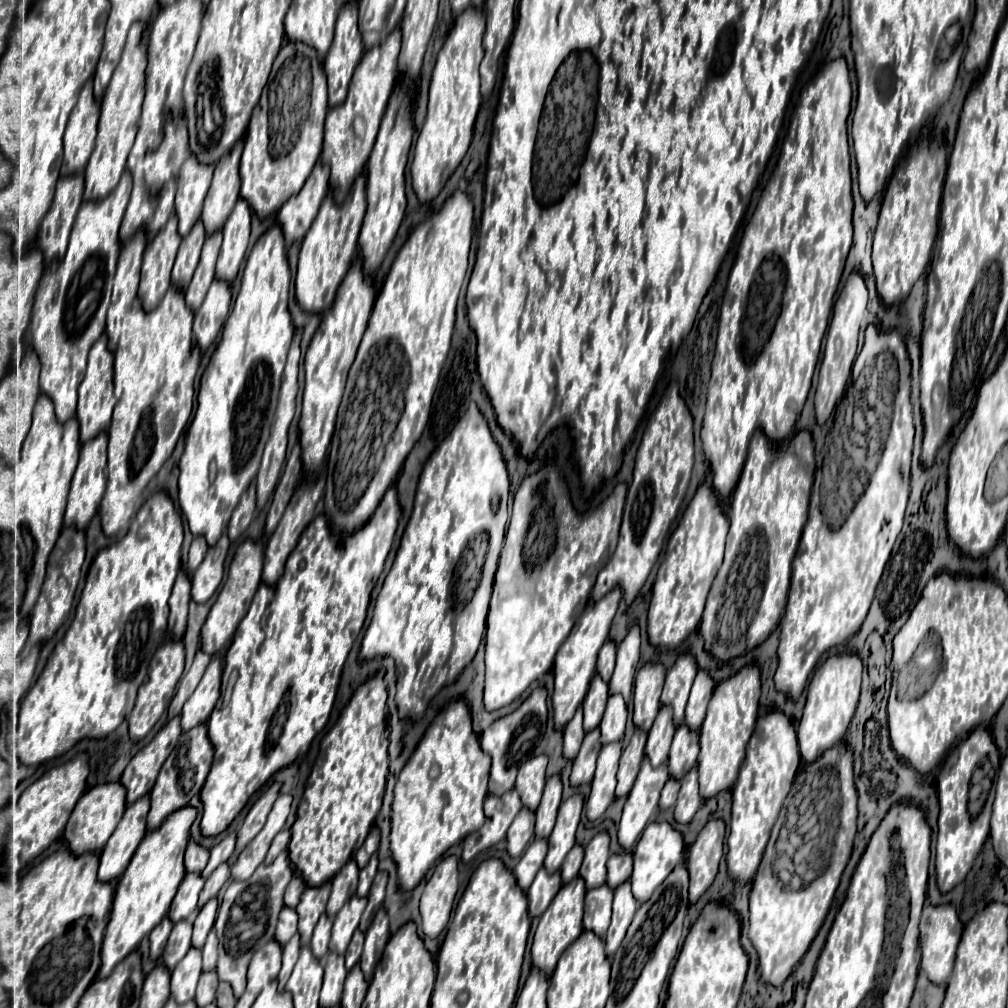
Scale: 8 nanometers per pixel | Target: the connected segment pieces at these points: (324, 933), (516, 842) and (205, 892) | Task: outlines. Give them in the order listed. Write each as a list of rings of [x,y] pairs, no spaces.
[[[324,914],[314,930],[314,936],[312,936],[312,942],[310,942],[310,948],[312,948],[312,954],[322,960],[326,954],[328,954],[328,944],[330,944],[330,930],[332,930],[332,920]]]
[[[522,808],[520,816],[516,816],[512,828],[508,830],[508,854],[512,858],[520,858],[532,838],[534,838],[534,812]]]
[[[220,864],[220,868],[216,868],[216,872],[212,872],[212,876],[206,880],[202,892],[200,892],[200,900],[198,900],[198,910],[210,900],[216,898],[220,888],[226,884],[226,880],[230,878],[230,868],[228,864]]]

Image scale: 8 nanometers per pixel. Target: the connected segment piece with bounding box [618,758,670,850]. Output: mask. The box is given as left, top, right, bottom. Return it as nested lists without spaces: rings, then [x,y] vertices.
[[[648,758],[642,760],[640,774],[634,782],[632,792],[626,798],[624,814],[618,828],[618,842],[624,850],[630,850],[642,836],[644,828],[648,826],[652,814],[658,808],[660,792],[668,778],[670,774],[666,764],[662,764],[660,768],[652,768]]]

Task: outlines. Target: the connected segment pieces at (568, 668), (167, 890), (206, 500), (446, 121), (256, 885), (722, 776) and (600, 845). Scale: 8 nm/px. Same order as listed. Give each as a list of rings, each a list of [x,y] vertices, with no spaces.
[[[614,588],[610,594],[606,594],[600,602],[590,602],[586,606],[586,610],[582,612],[580,620],[574,624],[570,636],[566,638],[566,642],[560,646],[558,654],[556,654],[556,662],[554,662],[554,692],[552,692],[552,706],[554,706],[554,728],[556,730],[564,730],[564,726],[572,720],[576,708],[582,704],[590,680],[596,674],[596,658],[598,652],[602,648],[602,644],[608,640],[608,630],[612,624],[612,618],[618,610],[622,592],[618,588]]]
[[[180,808],[180,812],[176,812],[176,816],[168,816],[168,820],[164,820],[164,824],[156,832],[148,832],[148,836],[144,836],[144,844],[140,844],[136,856],[132,858],[132,864],[128,864],[124,876],[116,886],[114,906],[102,944],[102,966],[98,978],[108,978],[114,966],[122,962],[130,952],[134,952],[140,946],[142,938],[148,936],[168,914],[176,890],[186,876],[184,850],[194,818],[196,808]]]
[[[272,226],[266,234],[260,236],[246,262],[242,286],[234,302],[234,308],[224,324],[222,340],[202,376],[200,392],[198,392],[198,408],[188,428],[186,448],[178,464],[182,514],[186,516],[192,534],[204,536],[208,546],[214,546],[220,540],[224,528],[230,522],[234,508],[238,506],[242,492],[246,492],[252,480],[256,478],[264,446],[270,438],[270,426],[274,422],[276,406],[280,398],[280,376],[294,336],[294,324],[288,312],[288,292],[290,292],[290,266],[286,258],[286,244],[280,228]]]
[[[468,8],[450,30],[432,74],[430,102],[424,128],[416,142],[414,162],[412,162],[412,186],[422,204],[434,200],[448,178],[454,174],[462,162],[474,130],[474,120],[480,108],[480,60],[484,56],[482,48],[484,36],[484,16]]]
[[[282,852],[270,866],[260,864],[260,868],[256,868],[250,880],[232,882],[224,894],[224,900],[218,908],[218,918],[214,924],[214,930],[220,940],[220,948],[218,948],[220,958],[218,958],[216,972],[220,980],[226,980],[232,986],[236,998],[240,998],[246,988],[246,970],[248,970],[250,958],[254,956],[256,950],[260,950],[266,942],[274,938],[278,914],[284,906],[282,902],[284,888],[288,886],[292,874],[294,870],[290,866],[288,854]]]
[[[746,666],[736,676],[720,682],[708,704],[706,720],[700,728],[700,796],[704,800],[714,798],[722,790],[730,790],[738,778],[740,764],[744,760],[746,744],[754,732],[758,718],[758,698],[760,698],[760,670],[758,666]]]
[[[600,832],[586,846],[586,856],[584,856],[584,862],[580,868],[580,876],[584,878],[588,890],[606,884],[606,862],[610,858],[608,844],[610,844],[608,834]]]

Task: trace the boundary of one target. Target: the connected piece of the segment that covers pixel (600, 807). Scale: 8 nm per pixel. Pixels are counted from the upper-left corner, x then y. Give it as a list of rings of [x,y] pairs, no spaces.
[[[620,742],[606,744],[600,750],[596,774],[592,780],[592,792],[590,792],[590,798],[586,802],[586,818],[592,822],[598,820],[606,812],[606,808],[614,802],[616,770],[618,770],[620,752],[622,752]]]

